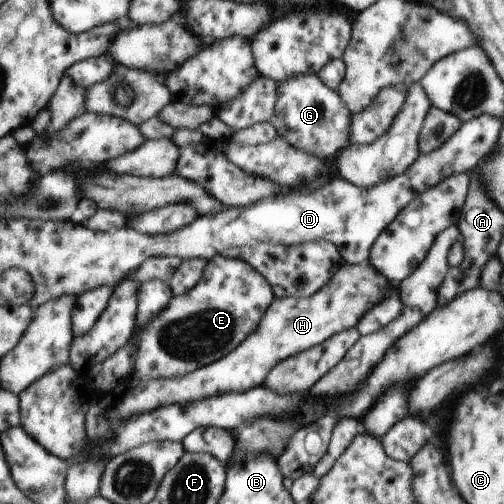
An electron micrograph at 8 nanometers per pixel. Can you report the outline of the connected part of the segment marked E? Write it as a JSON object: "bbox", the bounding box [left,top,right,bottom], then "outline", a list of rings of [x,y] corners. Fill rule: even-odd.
{"bbox":[131,255,275,379],"outline":[[[216,255],[214,258],[207,258],[207,262],[203,278],[187,295],[173,294],[168,302],[170,306],[166,306],[160,316],[156,316],[150,324],[146,324],[144,330],[138,330],[134,336],[131,336],[138,342],[133,379],[176,378],[198,371],[199,368],[215,363],[229,352],[235,351],[236,347],[239,347],[262,322],[263,315],[275,299],[267,278],[257,269],[252,268],[247,261],[240,259]]]}

